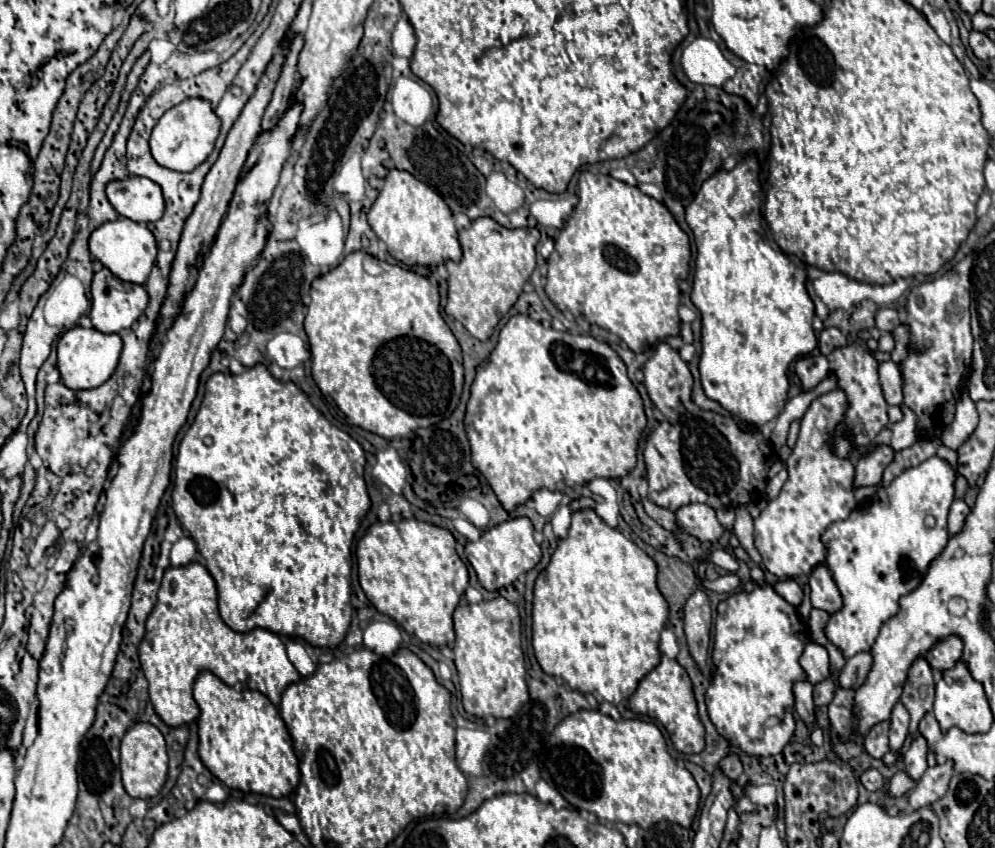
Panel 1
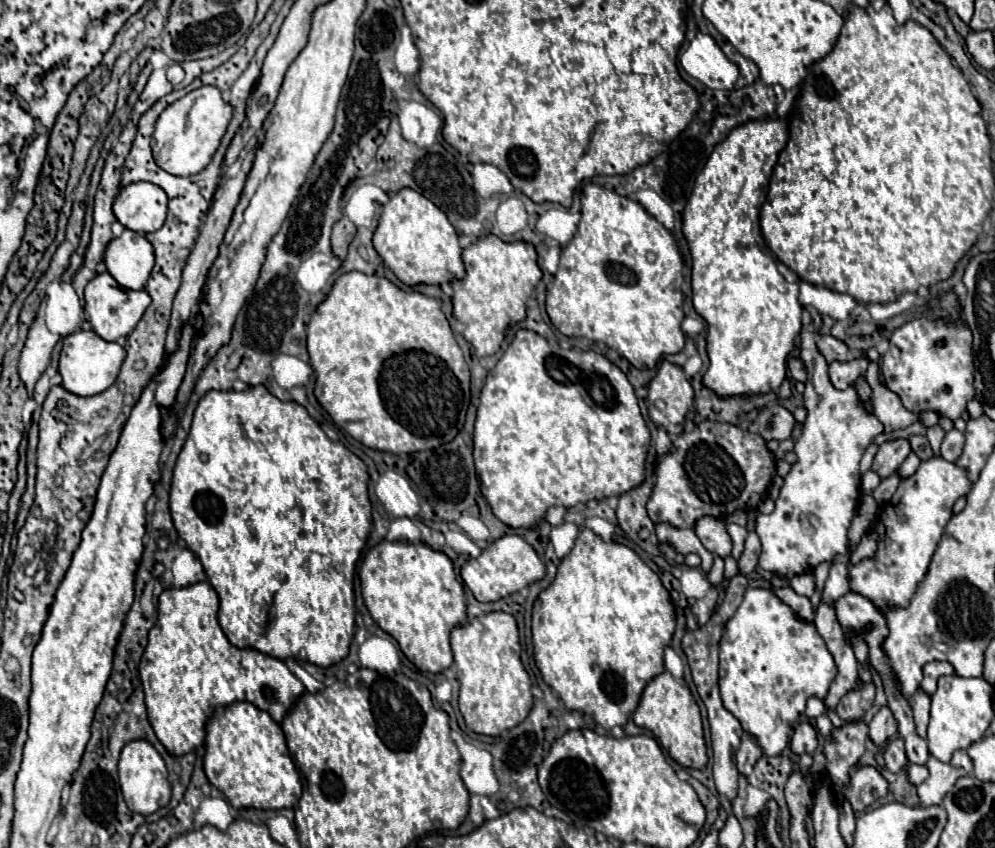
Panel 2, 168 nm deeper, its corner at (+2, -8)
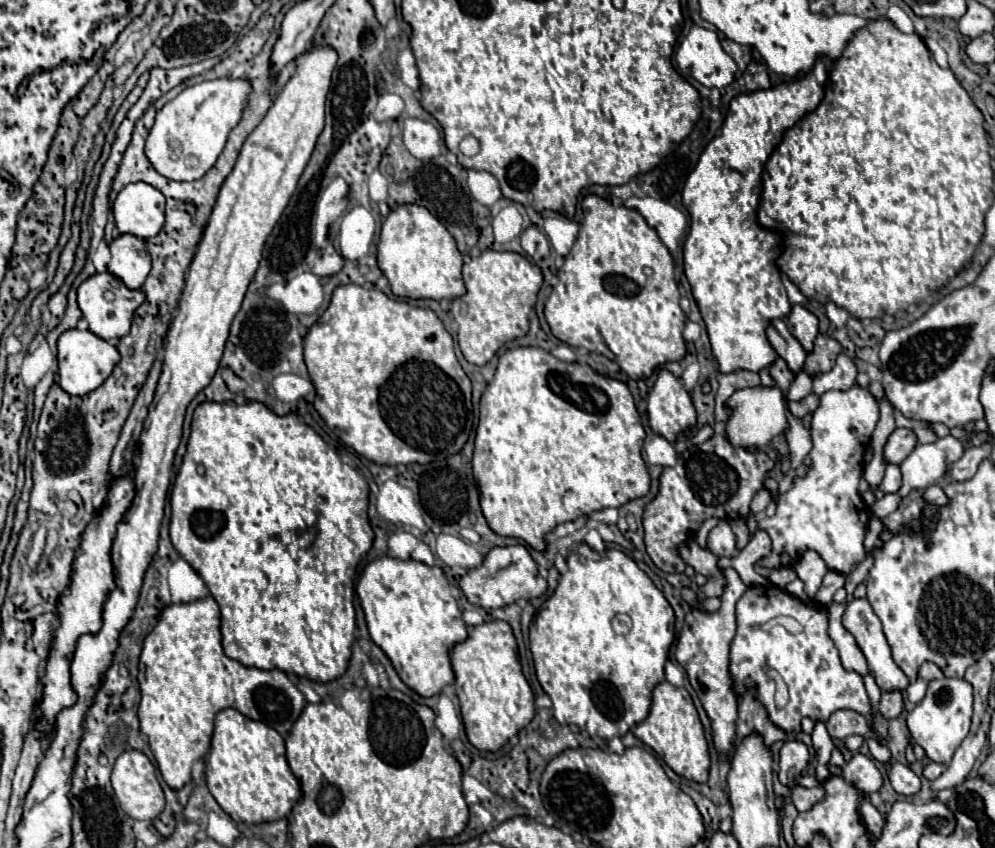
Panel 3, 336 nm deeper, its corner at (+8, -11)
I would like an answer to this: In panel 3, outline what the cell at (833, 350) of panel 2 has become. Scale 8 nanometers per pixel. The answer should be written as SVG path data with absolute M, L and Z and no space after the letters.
M817 335L813 351L807 355L807 361L803 365L803 371L811 377L827 373L835 365L839 353L841 353L841 345L833 337Z

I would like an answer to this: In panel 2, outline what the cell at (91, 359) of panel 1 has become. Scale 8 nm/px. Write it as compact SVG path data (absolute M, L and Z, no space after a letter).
M85 330L73 332L65 336L63 350L59 356L59 374L63 376L63 388L77 396L99 394L115 382L123 358L125 358L125 350L117 342L105 342L95 332L85 332Z

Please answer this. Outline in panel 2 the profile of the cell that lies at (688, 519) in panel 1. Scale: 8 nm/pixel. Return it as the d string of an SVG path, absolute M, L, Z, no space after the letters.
M703 516L697 520L693 530L709 552L717 552L721 558L727 558L731 554L731 538L727 536L725 524L721 520Z

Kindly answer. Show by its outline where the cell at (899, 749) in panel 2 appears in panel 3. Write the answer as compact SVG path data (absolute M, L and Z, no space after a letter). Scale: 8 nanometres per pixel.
M893 763L889 779L893 789L901 795L915 795L921 789L921 779L907 765L901 765L901 763Z

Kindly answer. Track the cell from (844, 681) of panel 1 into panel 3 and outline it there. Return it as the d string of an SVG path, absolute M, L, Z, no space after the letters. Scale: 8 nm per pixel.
M849 709L835 711L829 717L829 721L825 723L825 727L833 739L845 739L849 735L861 735L863 739L867 739L873 733L871 727L867 727L865 717L855 711L849 711Z

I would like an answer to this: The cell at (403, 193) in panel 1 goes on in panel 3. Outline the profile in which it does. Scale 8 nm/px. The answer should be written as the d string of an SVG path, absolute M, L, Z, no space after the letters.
M399 205L383 219L377 263L383 275L389 279L395 297L453 301L467 291L461 279L463 259L455 239L445 225L421 205Z

